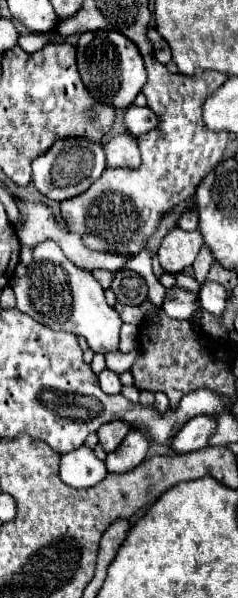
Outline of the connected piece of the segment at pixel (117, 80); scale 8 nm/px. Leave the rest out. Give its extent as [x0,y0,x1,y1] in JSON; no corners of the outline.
[77,30,147,108]

